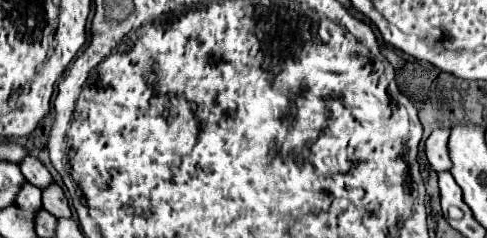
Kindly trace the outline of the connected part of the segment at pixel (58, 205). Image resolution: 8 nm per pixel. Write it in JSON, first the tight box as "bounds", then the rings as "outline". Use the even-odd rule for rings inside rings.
{"bounds":[43,182,71,218],"outline":[[[51,182],[45,190],[43,190],[43,208],[49,210],[51,214],[55,214],[57,218],[61,216],[71,216],[71,210],[69,210],[69,202],[63,194],[63,190]]]}

